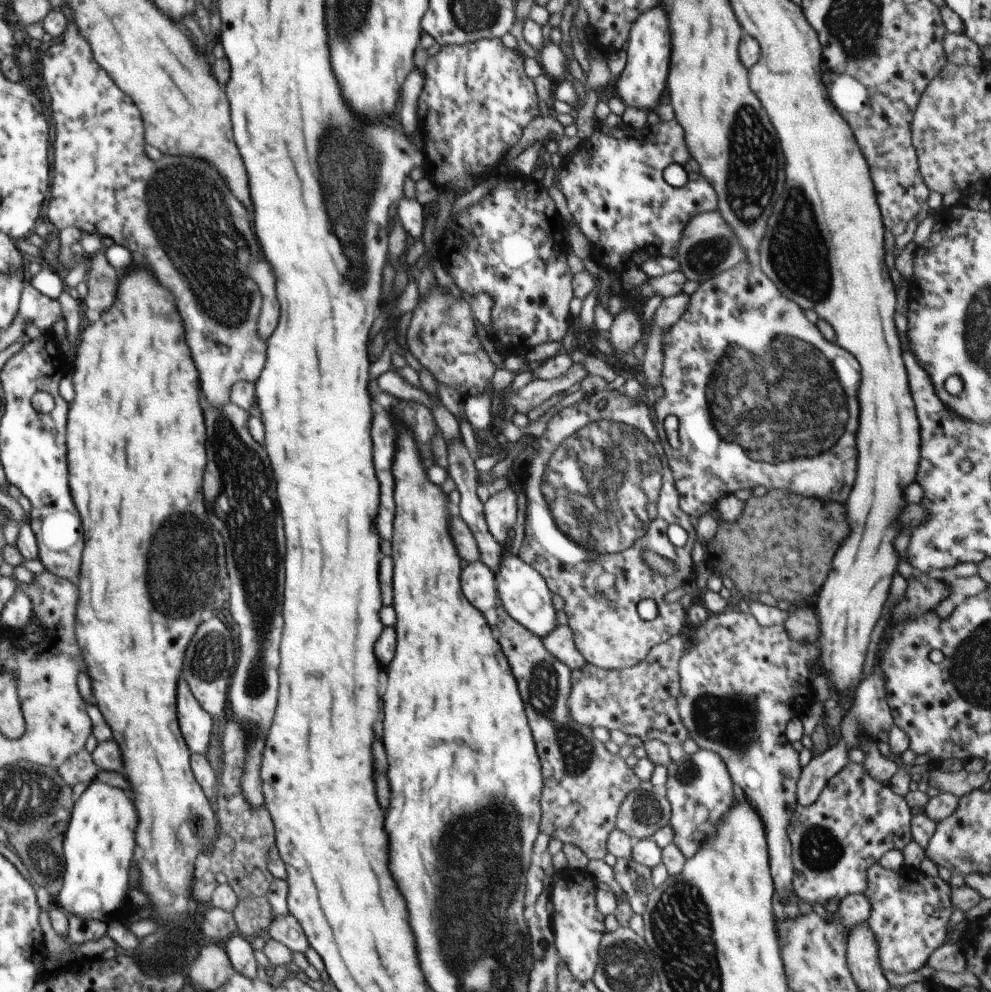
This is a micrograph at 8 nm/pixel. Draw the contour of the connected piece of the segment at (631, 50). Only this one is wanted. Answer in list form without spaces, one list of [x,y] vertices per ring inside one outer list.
[[[662,4],[642,13],[632,25],[628,48],[627,64],[616,80],[616,92],[625,106],[641,108],[647,112],[656,108],[660,96],[667,86],[672,50],[670,50],[670,27],[668,15]]]

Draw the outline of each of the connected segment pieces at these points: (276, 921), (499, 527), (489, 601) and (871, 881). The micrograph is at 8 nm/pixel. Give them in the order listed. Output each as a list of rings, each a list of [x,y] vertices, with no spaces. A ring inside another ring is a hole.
[[[290,912],[274,918],[266,931],[266,935],[285,944],[293,953],[305,953],[310,947],[302,926]]]
[[[511,485],[504,491],[493,493],[483,504],[485,519],[490,534],[503,546],[508,547],[508,532],[514,528],[516,517],[516,494]]]
[[[481,560],[469,563],[462,572],[462,592],[480,612],[498,605],[495,574]]]
[[[880,863],[873,864],[867,872],[868,888],[864,894],[872,905],[871,915],[867,920],[869,927],[875,932],[879,944],[879,959],[884,970],[892,970],[896,974],[916,972],[926,966],[930,955],[942,945],[948,937],[948,920],[952,916],[952,886],[937,876],[927,877],[918,870],[908,876],[906,872],[886,869]]]

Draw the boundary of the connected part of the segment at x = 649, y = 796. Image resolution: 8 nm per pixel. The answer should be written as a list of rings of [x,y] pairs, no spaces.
[[[638,789],[628,793],[617,814],[616,828],[631,839],[650,839],[671,821],[671,804],[657,792]]]

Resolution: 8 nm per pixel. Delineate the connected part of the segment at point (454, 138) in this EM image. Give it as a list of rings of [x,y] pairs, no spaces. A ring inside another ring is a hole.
[[[501,38],[482,39],[463,45],[444,45],[436,55],[428,57],[423,69],[425,76],[423,91],[417,100],[417,128],[420,128],[420,132],[422,132],[421,139],[424,140],[424,147],[420,149],[425,158],[424,165],[422,166],[425,170],[424,176],[430,179],[437,186],[438,190],[449,189],[457,195],[456,198],[471,191],[475,187],[474,184],[476,184],[476,179],[473,180],[472,178],[484,177],[494,166],[502,163],[508,150],[514,148],[514,144],[520,140],[524,128],[530,124],[531,120],[540,115],[540,109],[538,109],[540,99],[535,89],[534,79],[528,77],[524,71],[524,60],[525,57],[518,50],[507,48],[502,43]]]

